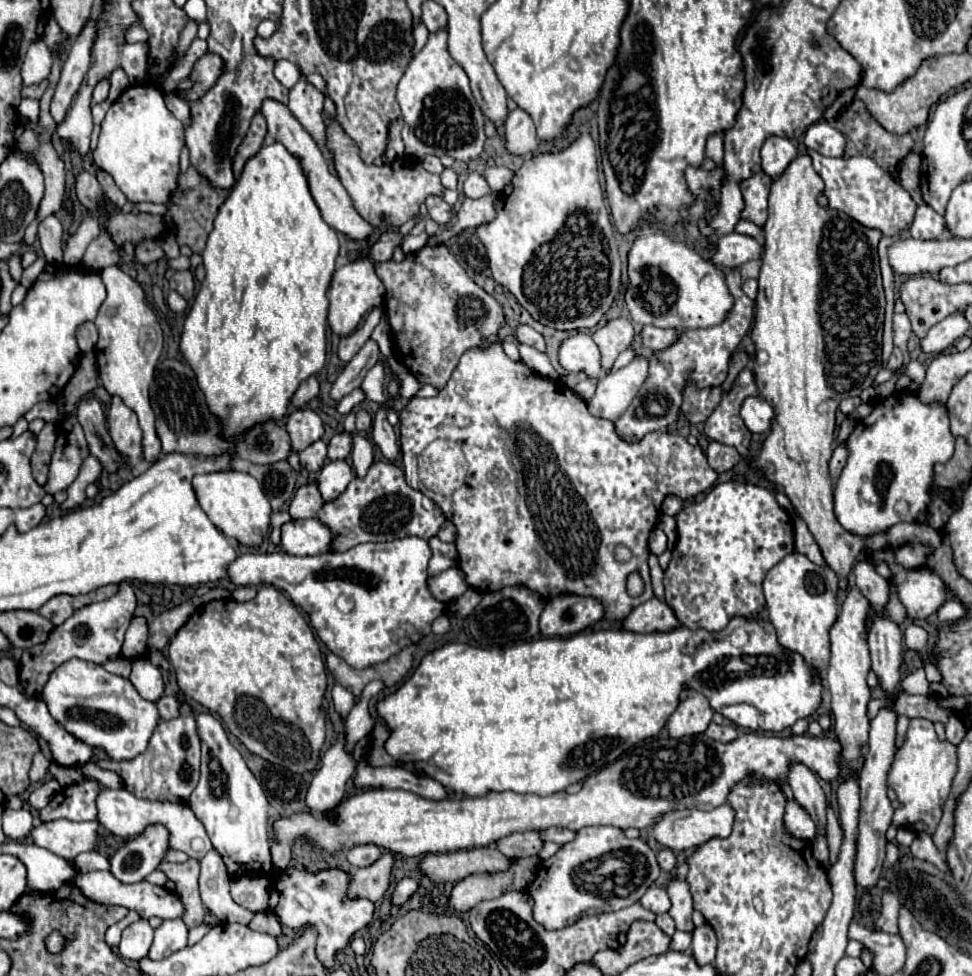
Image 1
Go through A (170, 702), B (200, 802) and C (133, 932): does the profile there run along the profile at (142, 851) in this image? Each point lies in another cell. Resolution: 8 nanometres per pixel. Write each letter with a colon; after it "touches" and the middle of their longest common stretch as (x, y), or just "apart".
A: apart
B: apart
C: apart

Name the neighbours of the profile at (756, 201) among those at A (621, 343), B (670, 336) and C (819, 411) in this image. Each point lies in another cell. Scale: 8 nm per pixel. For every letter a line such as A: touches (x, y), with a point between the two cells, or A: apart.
A: apart
B: apart
C: touches (767, 204)

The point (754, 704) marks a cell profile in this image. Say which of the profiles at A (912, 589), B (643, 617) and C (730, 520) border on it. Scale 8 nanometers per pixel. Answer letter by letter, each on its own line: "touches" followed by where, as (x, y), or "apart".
A: apart
B: touches (649, 632)
C: touches (718, 630)

